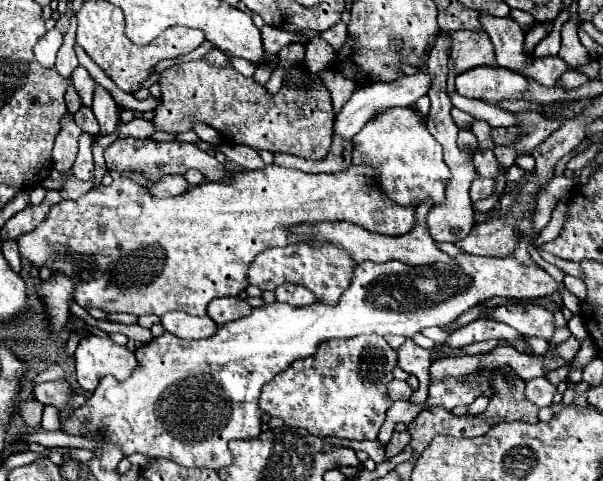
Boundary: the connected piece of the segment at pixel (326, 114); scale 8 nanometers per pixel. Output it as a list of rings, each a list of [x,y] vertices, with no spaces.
[[[203,59],[189,61],[189,63],[179,63],[173,65],[171,69],[163,71],[159,77],[161,85],[161,95],[163,103],[155,109],[155,127],[159,131],[171,131],[171,133],[183,133],[193,127],[195,121],[203,121],[217,129],[227,141],[241,143],[247,147],[253,147],[257,151],[267,149],[271,153],[289,153],[297,155],[303,159],[323,159],[331,147],[331,137],[333,137],[333,107],[331,107],[331,95],[323,81],[317,77],[317,85],[313,89],[289,89],[283,87],[277,95],[267,95],[265,87],[257,85],[251,77],[239,75],[233,67],[211,67]]]

